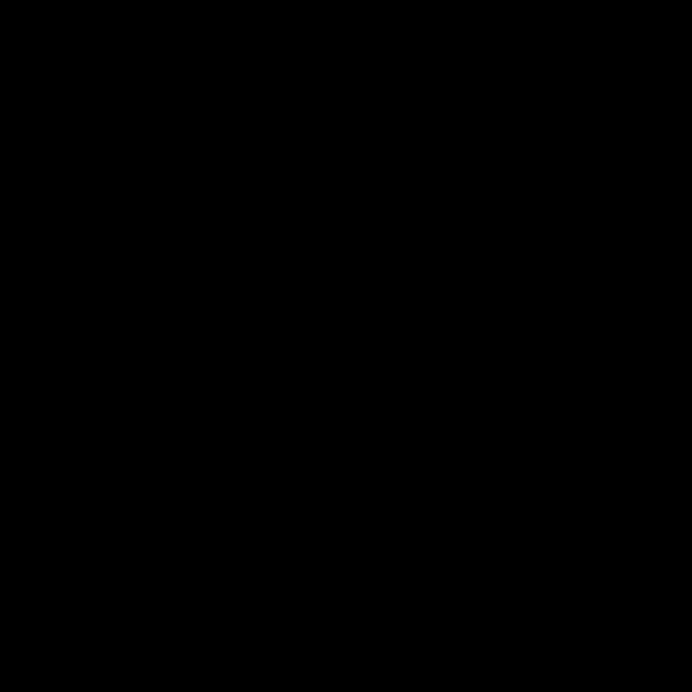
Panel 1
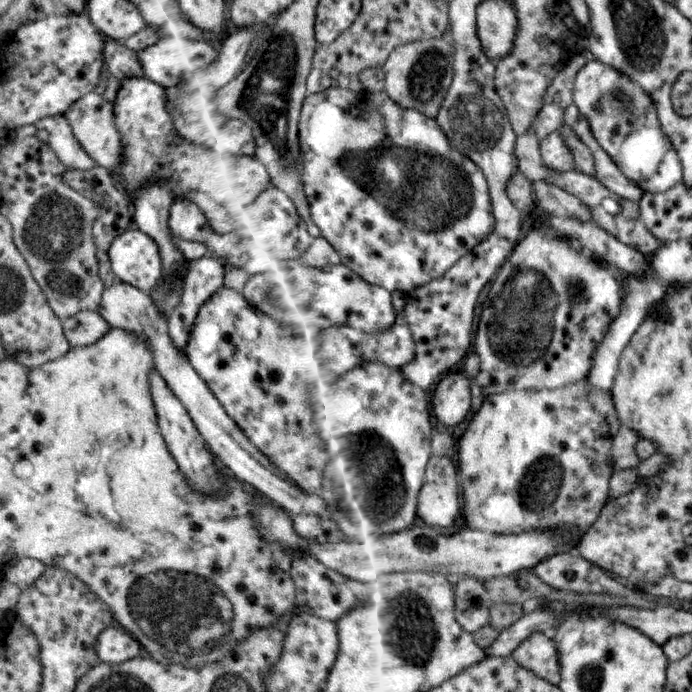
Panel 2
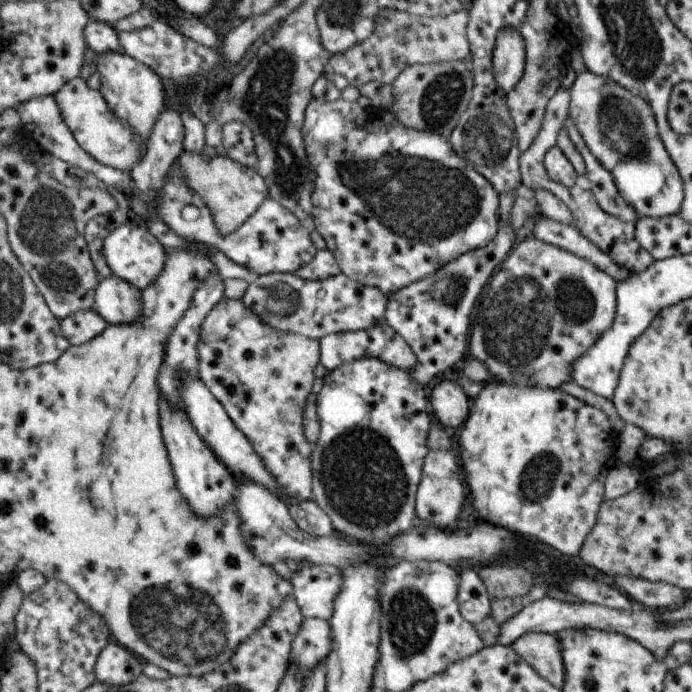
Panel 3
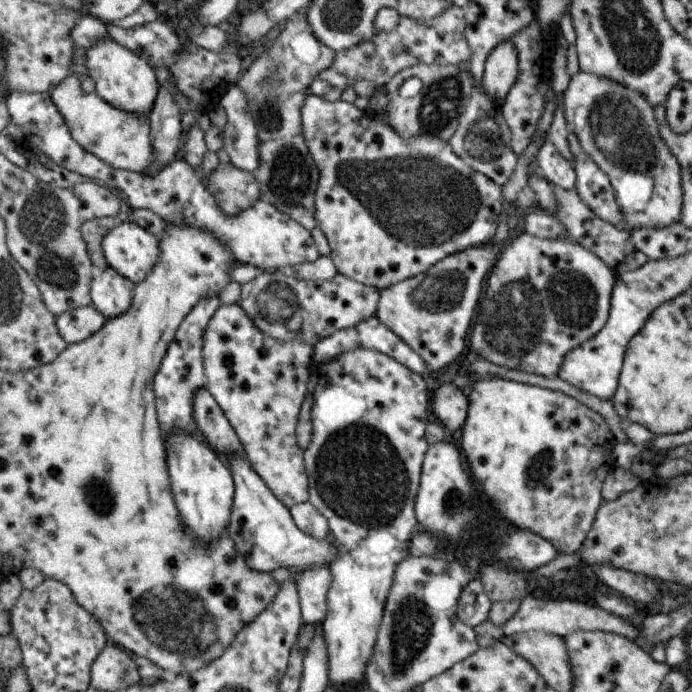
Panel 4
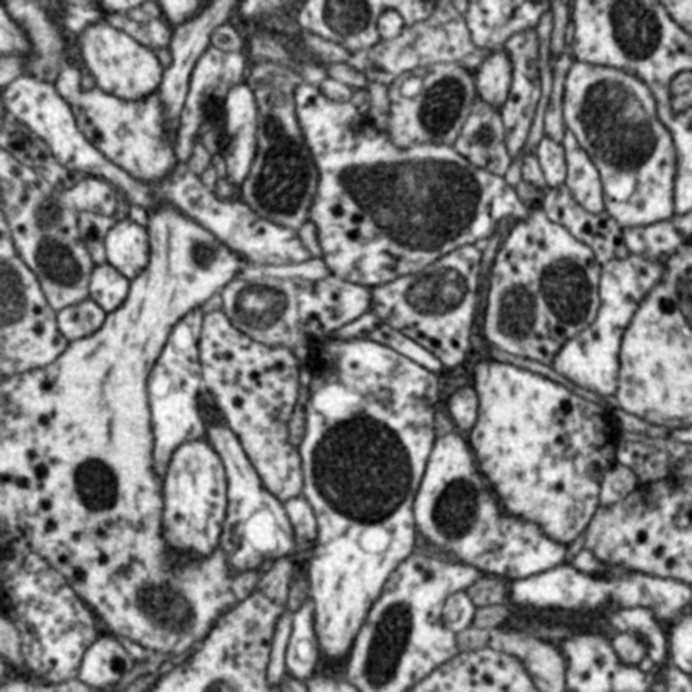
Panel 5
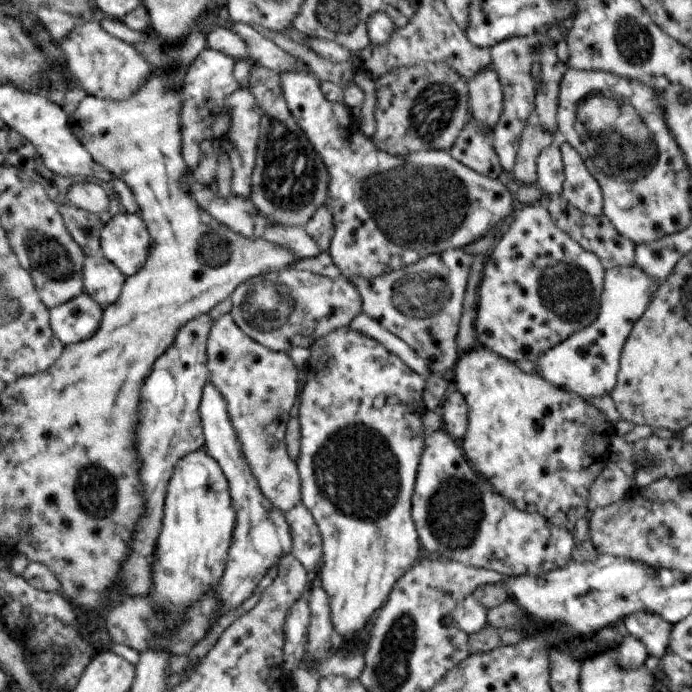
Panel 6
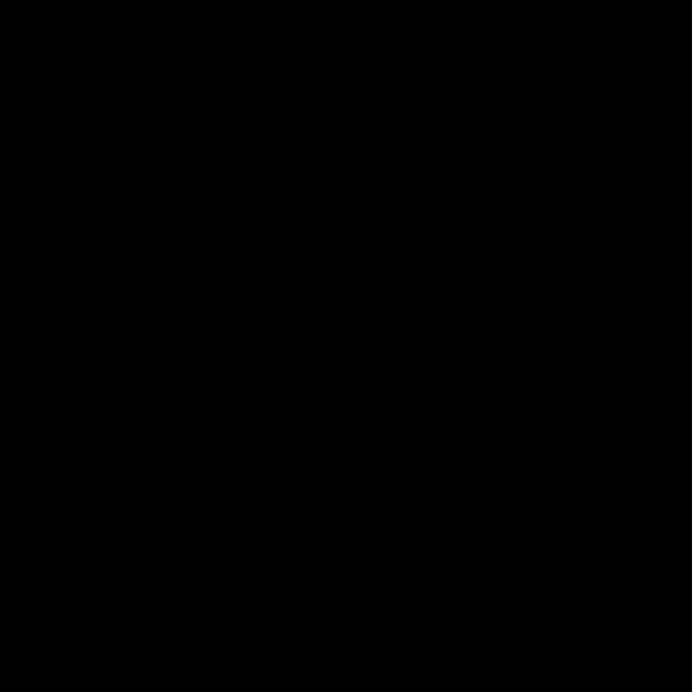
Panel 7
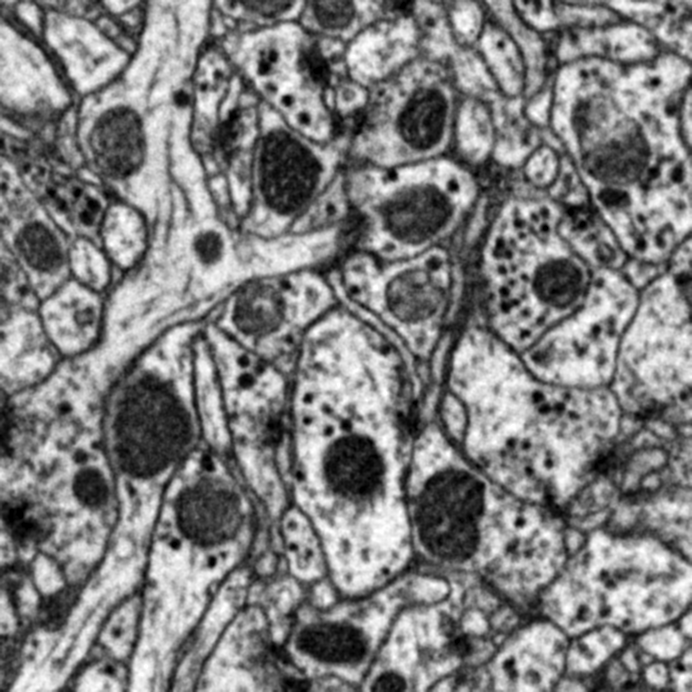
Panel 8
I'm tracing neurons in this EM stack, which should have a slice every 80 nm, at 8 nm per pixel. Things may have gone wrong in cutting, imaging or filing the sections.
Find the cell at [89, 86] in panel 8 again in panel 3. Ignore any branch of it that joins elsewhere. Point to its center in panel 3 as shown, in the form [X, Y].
[137, 95]

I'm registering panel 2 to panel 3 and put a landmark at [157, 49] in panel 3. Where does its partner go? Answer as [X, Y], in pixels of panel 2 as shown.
[167, 62]

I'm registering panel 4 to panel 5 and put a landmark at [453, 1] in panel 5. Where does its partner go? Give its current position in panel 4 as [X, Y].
[448, 2]

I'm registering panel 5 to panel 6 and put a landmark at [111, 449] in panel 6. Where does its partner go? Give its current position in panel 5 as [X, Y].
[111, 441]

